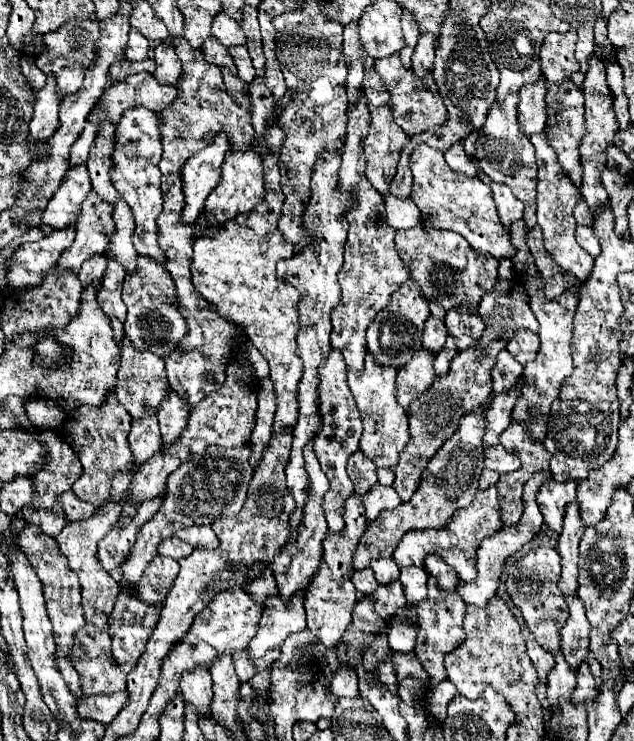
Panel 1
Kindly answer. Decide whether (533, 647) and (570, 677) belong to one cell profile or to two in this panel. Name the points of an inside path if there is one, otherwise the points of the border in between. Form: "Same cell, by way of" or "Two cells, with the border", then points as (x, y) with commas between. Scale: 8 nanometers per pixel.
Two cells, with the border (551, 710), (550, 703), (548, 702), (547, 697), (547, 681), (548, 674), (552, 672), (554, 666), (556, 665), (556, 659), (554, 658), (554, 655)

